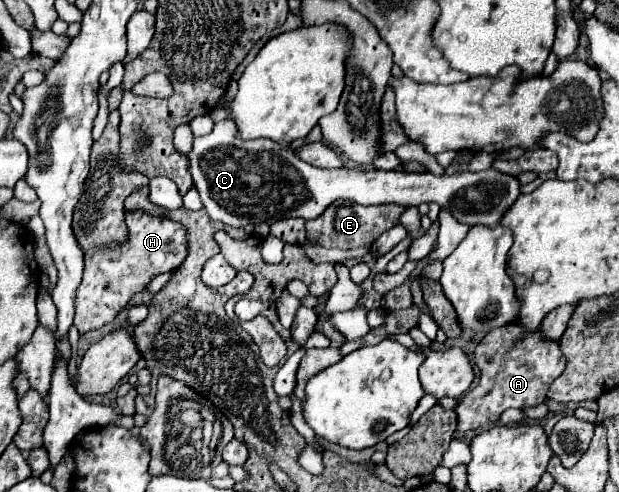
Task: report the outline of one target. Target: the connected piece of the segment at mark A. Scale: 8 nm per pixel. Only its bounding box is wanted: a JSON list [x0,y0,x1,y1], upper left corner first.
[456,322,566,432]

